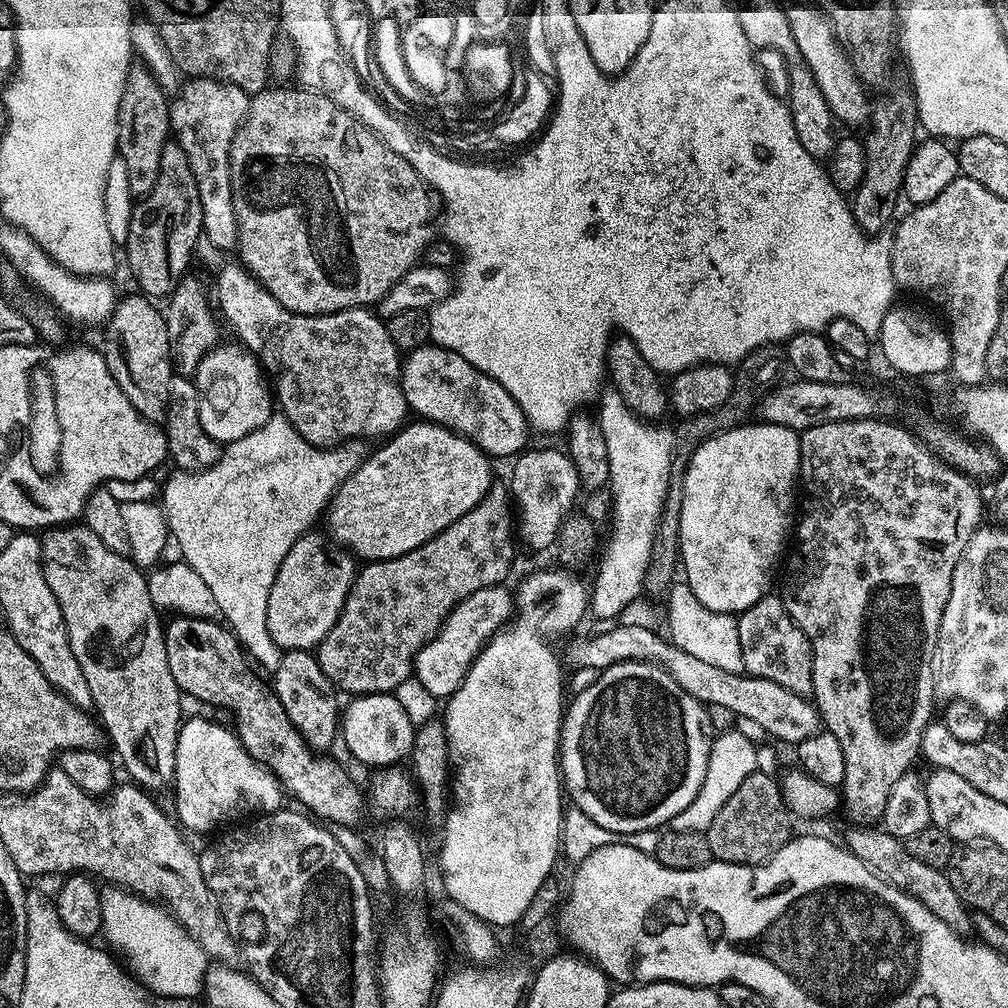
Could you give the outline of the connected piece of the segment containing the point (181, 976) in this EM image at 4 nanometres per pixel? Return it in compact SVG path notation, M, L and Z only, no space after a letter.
M120 886L109 889L100 898L104 919L102 936L124 955L127 971L157 998L173 996L176 1000L188 1000L191 996L199 997L204 990L204 975L210 963L204 947L167 907Z

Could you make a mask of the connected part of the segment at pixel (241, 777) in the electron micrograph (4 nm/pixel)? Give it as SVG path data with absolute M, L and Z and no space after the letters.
M200 716L193 720L185 719L181 723L180 733L176 735L175 788L174 816L189 833L219 829L249 814L267 814L281 807L282 785L276 775L244 749L243 742L231 727L223 728Z

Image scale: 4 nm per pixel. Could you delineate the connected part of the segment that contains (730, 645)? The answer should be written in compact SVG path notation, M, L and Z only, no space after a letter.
M676 582L667 589L668 604L666 603L666 632L672 643L678 645L682 650L686 650L686 654L694 654L694 658L699 658L702 662L707 662L713 666L718 666L721 670L730 670L731 672L744 672L744 663L742 662L742 642L738 642L738 626L736 625L737 617L731 612L715 612L706 606L702 606L702 602L698 602L698 598L694 598L694 590L686 582Z

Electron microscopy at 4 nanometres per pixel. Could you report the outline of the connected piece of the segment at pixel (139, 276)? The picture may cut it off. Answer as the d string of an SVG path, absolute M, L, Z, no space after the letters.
M169 142L162 146L162 166L158 170L158 182L154 182L154 190L150 190L150 194L139 197L132 205L132 217L130 218L130 234L126 251L128 251L128 268L132 271L132 276L136 279L136 284L141 293L149 298L167 298L172 295L172 291L178 286L178 282L183 280L186 273L189 271L188 263L194 260L196 243L202 234L204 223L202 222L202 202L198 202L198 186L194 182L194 174L190 174L190 161L186 158L186 150L182 150L182 146L178 146L174 142Z

